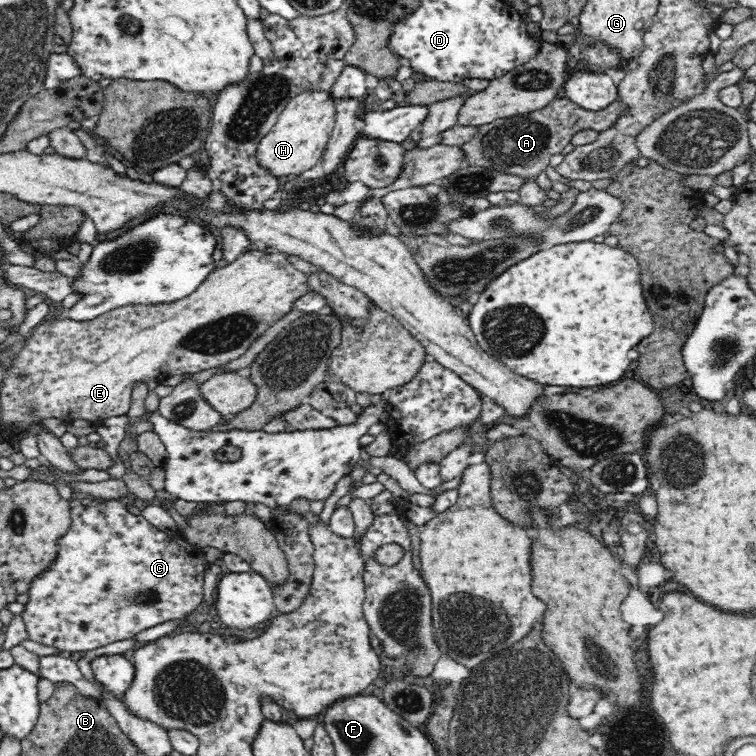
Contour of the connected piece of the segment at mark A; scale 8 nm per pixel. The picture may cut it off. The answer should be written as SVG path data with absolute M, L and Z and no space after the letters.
M568 97L555 98L540 110L510 118L497 118L490 124L477 126L471 139L459 146L467 158L464 166L480 166L523 178L523 183L517 190L520 203L538 209L547 196L536 183L536 178L549 165L550 156L560 154L563 147L571 142L572 136L581 130L594 129L600 132L609 129L624 111L625 106L619 99L606 108L590 111Z

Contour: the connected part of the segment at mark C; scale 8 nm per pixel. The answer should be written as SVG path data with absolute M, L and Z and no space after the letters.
M105 499L105 502L98 504L98 506L87 508L78 506L78 508L71 509L71 525L66 534L57 540L56 558L45 571L33 578L31 587L28 589L29 600L21 614L28 631L28 640L54 646L54 648L61 651L66 650L68 653L94 650L94 648L100 648L100 646L106 646L106 644L112 644L112 642L118 642L118 640L132 638L140 631L149 629L151 626L158 626L162 622L168 622L168 620L174 620L174 618L184 618L184 616L191 617L194 610L202 604L202 601L204 601L204 574L209 566L203 557L202 549L190 544L181 536L179 530L163 531L152 526L141 514L130 513L127 505L128 502L123 499Z

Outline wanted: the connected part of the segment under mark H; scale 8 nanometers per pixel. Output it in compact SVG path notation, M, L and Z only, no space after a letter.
M304 89L282 109L270 132L258 144L258 165L268 169L278 178L310 170L312 166L316 166L322 151L327 148L331 132L334 130L335 118L335 102L330 91Z

